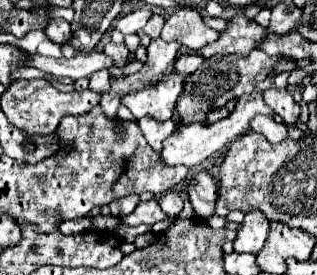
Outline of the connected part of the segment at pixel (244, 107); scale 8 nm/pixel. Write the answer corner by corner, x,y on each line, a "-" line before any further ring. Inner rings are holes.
273,73
268,75
267,79
263,82
257,83
255,91
251,95
243,95
237,99
237,107
235,111
213,123
213,125
201,125
201,123
193,123
193,125
187,125
183,129
177,129
169,139
165,139
163,143
163,151
161,151
161,157
167,165
185,165
185,167
197,167
201,165
207,157
211,157
213,153
219,153
223,151
223,147
227,147
229,143
233,143
233,139
239,139
241,135
245,135
249,131
249,123
255,115
267,115
267,117
273,117
273,111
269,111
269,107
265,105
263,101
263,91
269,89
273,85
272,80

